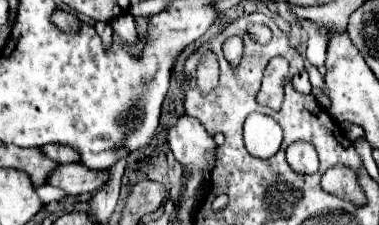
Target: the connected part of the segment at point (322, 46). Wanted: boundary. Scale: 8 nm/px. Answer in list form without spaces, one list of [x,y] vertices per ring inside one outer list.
[[[302,21],[302,27],[304,27],[304,31],[308,31],[306,59],[308,59],[314,67],[324,65],[324,59],[326,59],[326,45],[328,45],[326,35],[322,35],[322,33],[316,29],[316,25],[312,25],[312,23],[308,23],[308,21]]]

